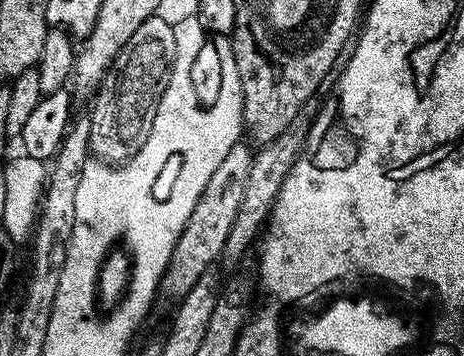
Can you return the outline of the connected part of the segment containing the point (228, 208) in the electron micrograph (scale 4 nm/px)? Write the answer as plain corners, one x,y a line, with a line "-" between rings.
240,141
225,153
225,161
217,165
217,173
209,177
205,189
201,189
201,197
197,197
197,205
193,205
193,213
189,213
189,221
185,221
185,229
181,229
181,237
173,249
167,262
167,271
159,278
157,292
160,300
178,304
180,299
201,281
206,271
212,270
220,262
225,240
229,238
229,229
233,229
233,217
237,217
237,209
241,209
241,199
245,197
245,187
249,185
249,171
253,169
255,160
252,148

